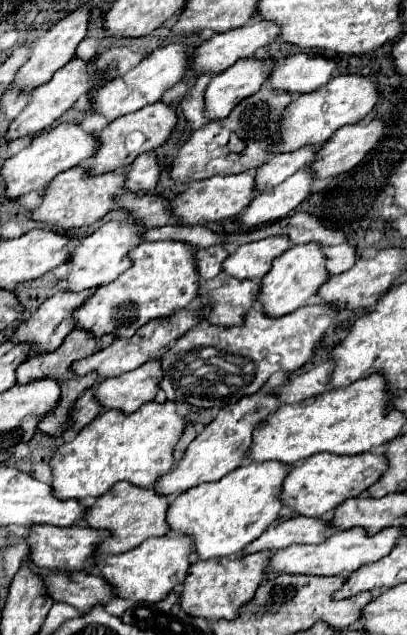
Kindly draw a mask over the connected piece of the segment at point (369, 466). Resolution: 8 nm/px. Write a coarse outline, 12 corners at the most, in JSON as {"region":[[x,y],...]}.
{"region":[[317,453],[293,465],[281,499],[327,517],[387,471],[383,453]]}

